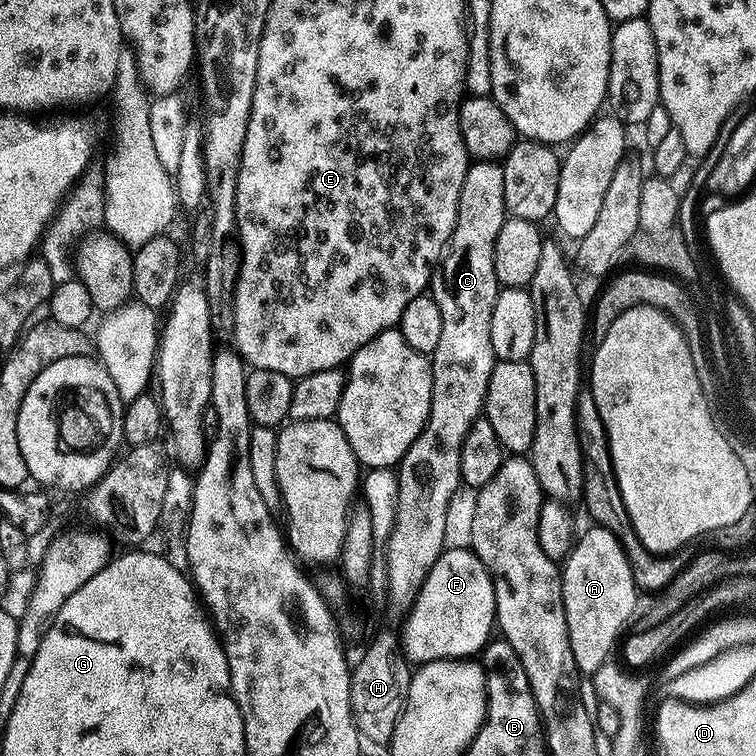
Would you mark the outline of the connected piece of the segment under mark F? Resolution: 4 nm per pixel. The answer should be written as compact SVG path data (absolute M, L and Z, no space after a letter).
M449 547L441 552L420 583L416 599L407 609L406 655L413 665L472 658L483 653L488 641L493 639L496 595L492 576L475 552L464 548Z

